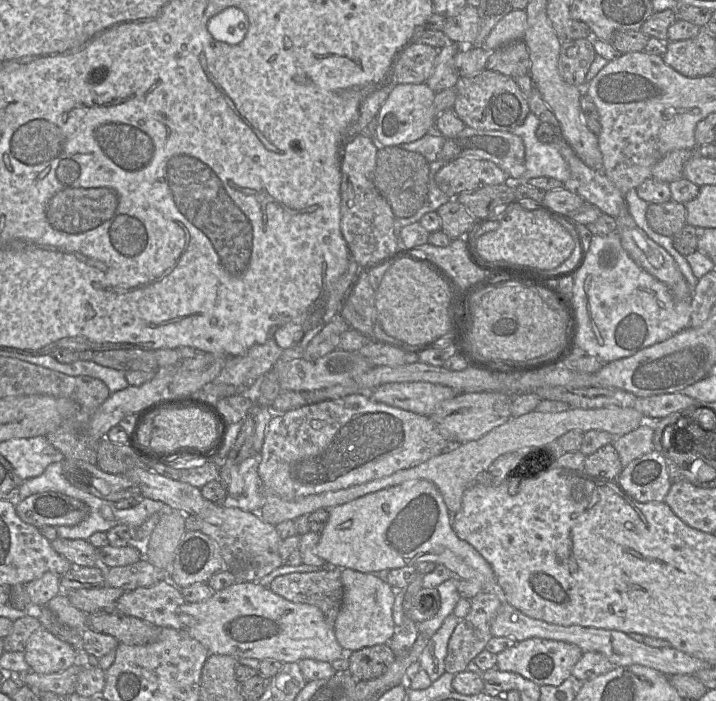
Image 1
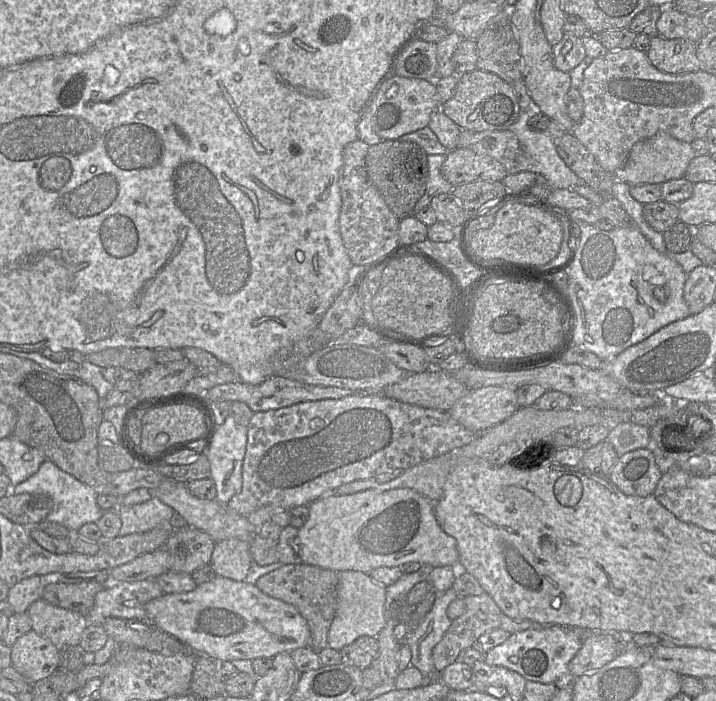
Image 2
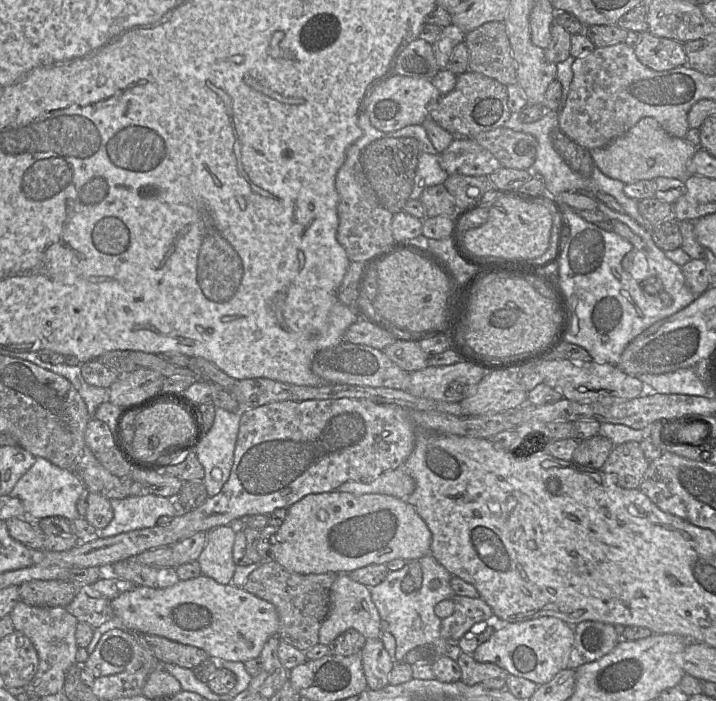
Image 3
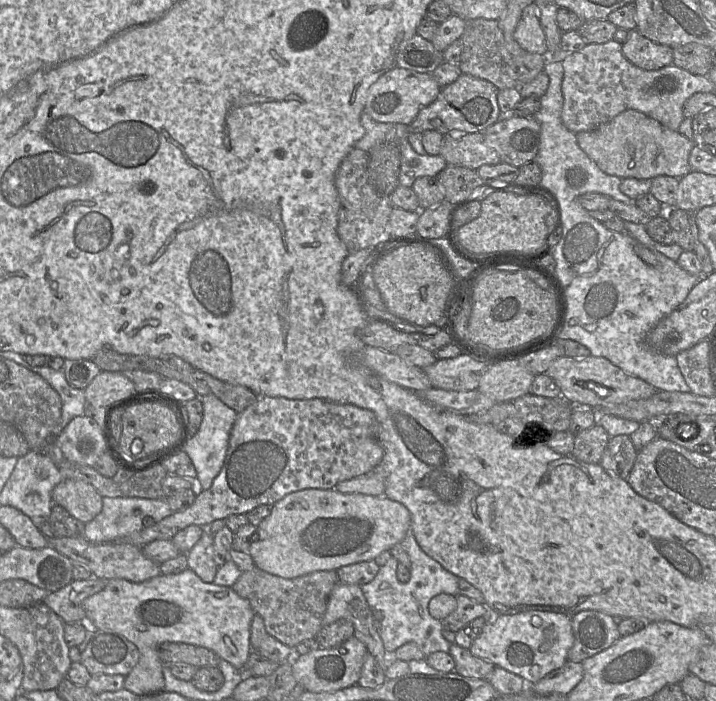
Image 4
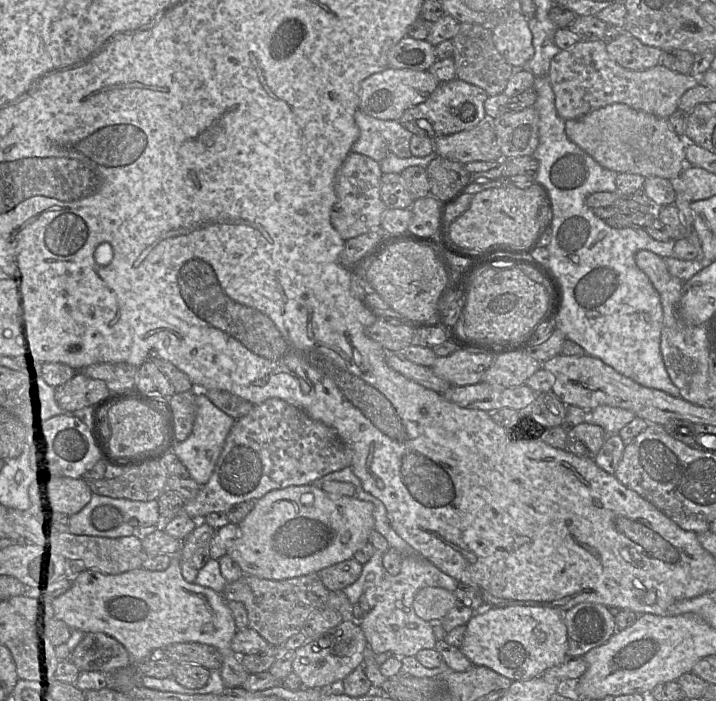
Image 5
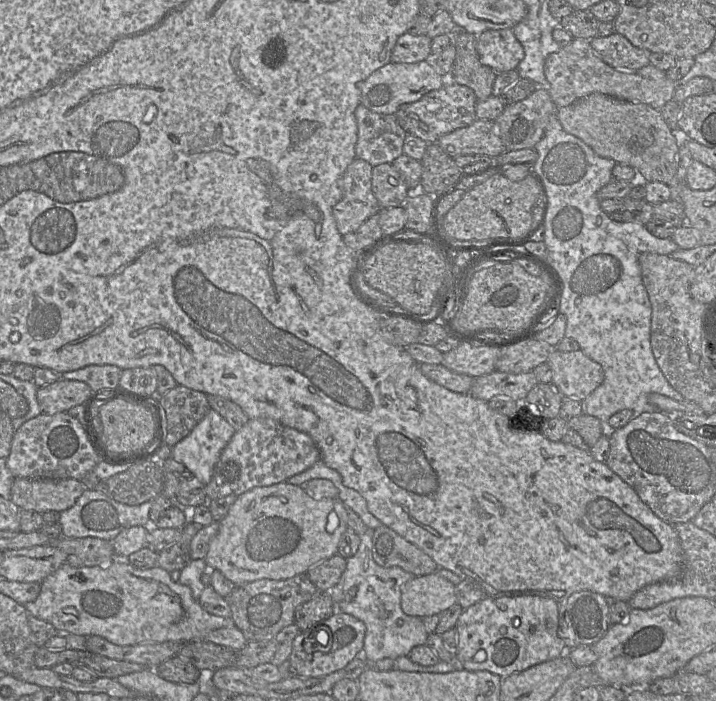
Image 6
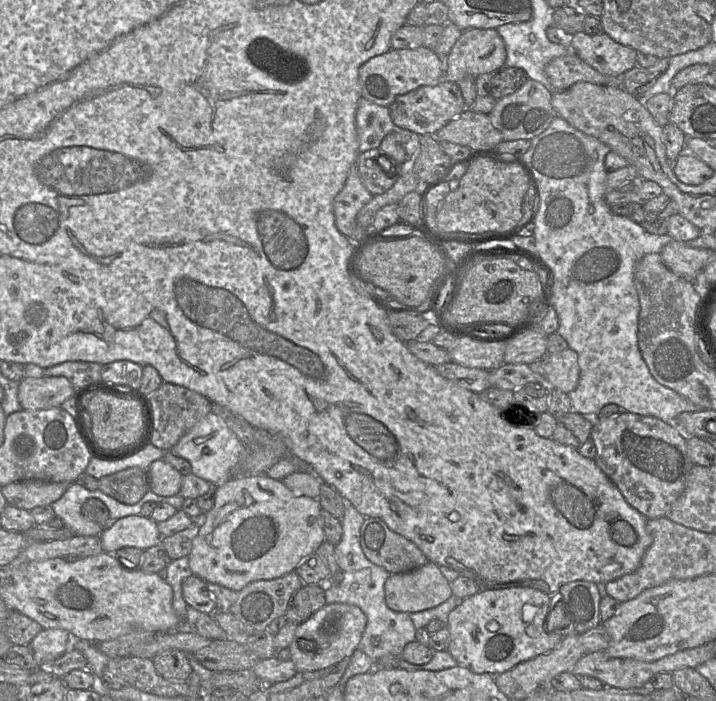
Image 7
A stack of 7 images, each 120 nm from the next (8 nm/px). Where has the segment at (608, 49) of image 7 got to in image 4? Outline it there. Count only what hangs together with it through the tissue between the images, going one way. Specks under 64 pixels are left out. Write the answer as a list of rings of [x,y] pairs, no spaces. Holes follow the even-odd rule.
[[[636,29],[629,30],[622,53],[629,62],[644,70],[658,70],[673,63],[672,47],[655,43]]]

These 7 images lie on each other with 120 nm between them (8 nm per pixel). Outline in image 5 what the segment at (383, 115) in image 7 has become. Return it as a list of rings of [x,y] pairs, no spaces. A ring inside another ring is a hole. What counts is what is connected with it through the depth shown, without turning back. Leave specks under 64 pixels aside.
[[[358,108],[354,119],[360,135],[351,152],[366,155],[380,162],[388,153],[399,158],[410,158],[410,140],[414,135],[398,120],[382,120],[364,113]]]

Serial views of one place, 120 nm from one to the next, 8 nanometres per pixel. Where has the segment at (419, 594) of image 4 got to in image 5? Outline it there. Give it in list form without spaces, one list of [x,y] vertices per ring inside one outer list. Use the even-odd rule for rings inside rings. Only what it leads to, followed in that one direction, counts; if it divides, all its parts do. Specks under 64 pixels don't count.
[[[351,467],[331,472],[311,485],[321,488],[321,485],[327,481],[353,484],[356,488],[354,496],[374,505],[375,530],[385,537],[390,547],[398,550],[403,558],[399,574],[391,575],[383,566],[383,552],[375,549],[371,559],[363,565],[360,577],[342,590],[354,606],[354,621],[364,632],[369,647],[375,654],[391,652],[396,657],[415,656],[420,650],[434,649],[438,640],[433,633],[433,626],[415,613],[413,609],[414,597],[424,587],[439,587],[455,594],[459,582],[418,554],[395,532],[389,524],[383,503],[362,488],[360,479]]]

